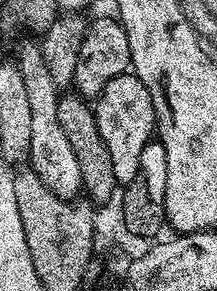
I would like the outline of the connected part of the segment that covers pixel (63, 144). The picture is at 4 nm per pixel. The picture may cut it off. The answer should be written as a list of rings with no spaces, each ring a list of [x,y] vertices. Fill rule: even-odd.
[[[38,44],[25,45],[19,51],[17,64],[21,71],[21,79],[25,79],[25,92],[31,109],[31,133],[29,134],[29,165],[35,174],[58,197],[75,199],[80,196],[81,167],[77,167],[77,155],[73,155],[73,146],[65,136],[61,123],[57,120],[57,103],[61,91],[53,83],[53,75],[49,75],[49,67],[45,67],[42,48]]]

